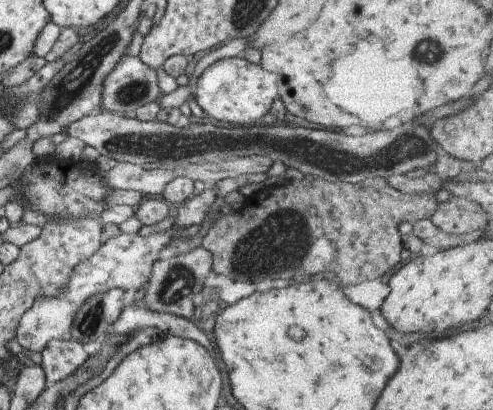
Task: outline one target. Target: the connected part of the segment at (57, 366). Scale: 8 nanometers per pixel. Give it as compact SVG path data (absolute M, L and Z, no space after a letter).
M74 338L69 340L50 340L41 351L42 371L45 373L45 385L65 380L73 371L82 366L90 357L84 347Z

